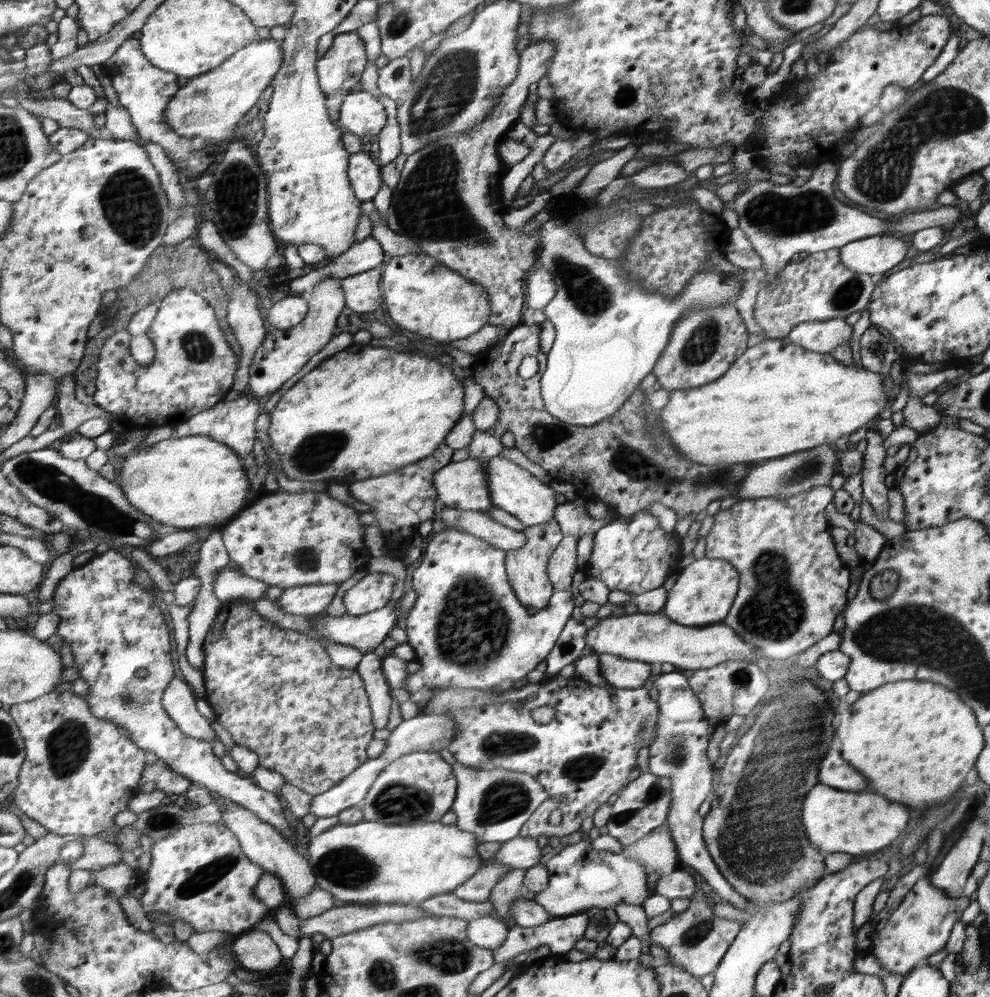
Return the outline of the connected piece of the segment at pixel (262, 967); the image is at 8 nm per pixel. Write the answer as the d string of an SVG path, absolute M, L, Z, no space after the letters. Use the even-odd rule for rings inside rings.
M243 932L232 944L231 951L239 966L249 972L266 971L284 963L278 945L267 932Z

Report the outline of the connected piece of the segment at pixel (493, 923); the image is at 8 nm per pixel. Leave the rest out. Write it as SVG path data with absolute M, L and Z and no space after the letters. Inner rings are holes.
M486 917L471 920L467 926L467 937L476 946L495 950L506 940L509 928L504 922Z

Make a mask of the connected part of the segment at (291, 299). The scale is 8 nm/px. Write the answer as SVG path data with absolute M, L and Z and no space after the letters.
M290 295L269 304L268 309L268 322L272 328L292 329L307 316L310 302L306 295Z

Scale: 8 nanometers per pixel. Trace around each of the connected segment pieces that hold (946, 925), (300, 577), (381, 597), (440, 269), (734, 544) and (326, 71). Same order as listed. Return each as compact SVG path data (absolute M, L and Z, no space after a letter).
M929 875L924 876L890 914L884 928L875 930L869 951L884 971L906 979L912 970L916 970L917 965L926 963L929 956L945 948L954 925L968 908L968 904L970 897L948 898L943 890L930 884Z
M279 490L272 494L263 494L252 506L240 511L222 526L225 543L235 562L235 567L243 575L264 581L269 586L282 589L312 584L330 584L344 582L354 572L348 568L366 566L372 557L362 546L362 536L367 527L358 519L358 511L350 506L334 500L328 492L300 492L289 494Z
M368 573L344 594L345 611L350 616L360 616L384 608L392 596L394 583L393 575Z
M424 252L389 257L383 274L383 302L392 322L440 342L460 340L490 322L490 298L481 284L450 270Z
M830 485L816 486L808 492L804 492L792 497L790 499L776 499L772 497L763 497L758 499L745 499L739 501L724 511L718 511L714 517L714 525L708 535L705 536L706 552L705 556L708 558L722 558L731 562L736 570L739 571L739 592L735 598L735 602L732 605L730 612L726 616L725 623L732 627L732 630L740 630L736 632L740 638L744 639L744 642L754 645L760 652L760 656L771 659L778 659L784 663L788 663L795 659L800 653L811 648L812 645L823 641L825 637L830 635L830 630L834 626L834 620L838 618L838 614L842 614L844 610L844 604L846 604L846 590L848 590L848 584L850 584L850 570L842 564L842 560L838 558L836 554L836 548L834 548L834 540L832 536L828 534L830 532L830 526L828 526L828 520L826 520L826 506L832 502L832 488Z
M357 30L335 35L330 50L327 50L318 60L319 85L326 95L342 90L352 89L360 80L366 66L366 51L364 42L358 36Z

